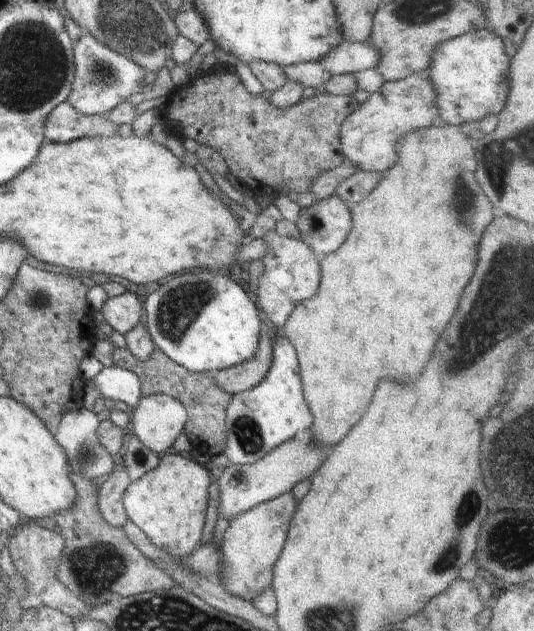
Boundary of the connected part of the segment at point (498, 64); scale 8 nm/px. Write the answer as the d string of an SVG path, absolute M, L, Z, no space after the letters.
M487 28L477 29L461 36L443 41L441 46L438 49L434 50L434 57L431 59L430 67L427 72L424 74L427 78L430 79L433 88L436 90L436 107L438 108L438 115L446 125L460 126L465 122L475 122L476 120L481 120L485 118L488 114L498 114L498 112L505 106L506 100L508 99L508 68L510 65L510 60L507 57L507 54L504 49L502 38L498 37L496 34L493 34Z

